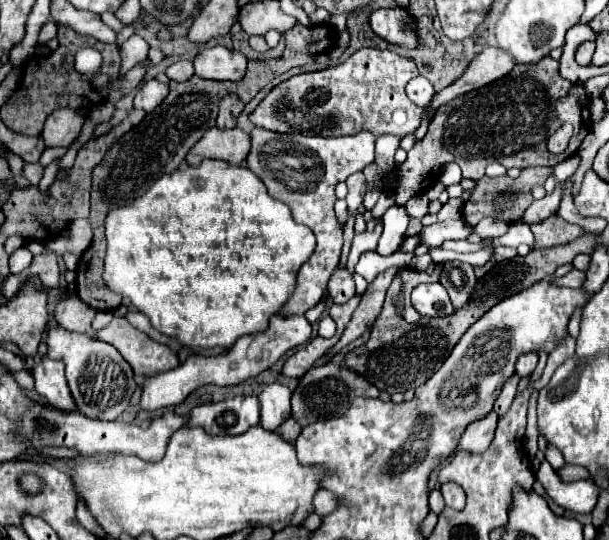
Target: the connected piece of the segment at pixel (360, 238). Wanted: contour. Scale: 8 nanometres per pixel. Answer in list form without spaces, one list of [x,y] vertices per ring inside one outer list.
[[[380,221],[375,226],[375,232],[369,232],[369,230],[367,230],[367,232],[357,234],[357,236],[353,238],[351,252],[349,252],[349,262],[347,262],[347,270],[349,270],[349,274],[353,274],[353,268],[355,268],[359,256],[361,256],[363,252],[367,252],[367,250],[375,250],[375,248],[377,248],[377,240],[379,240],[382,231],[383,223]]]

